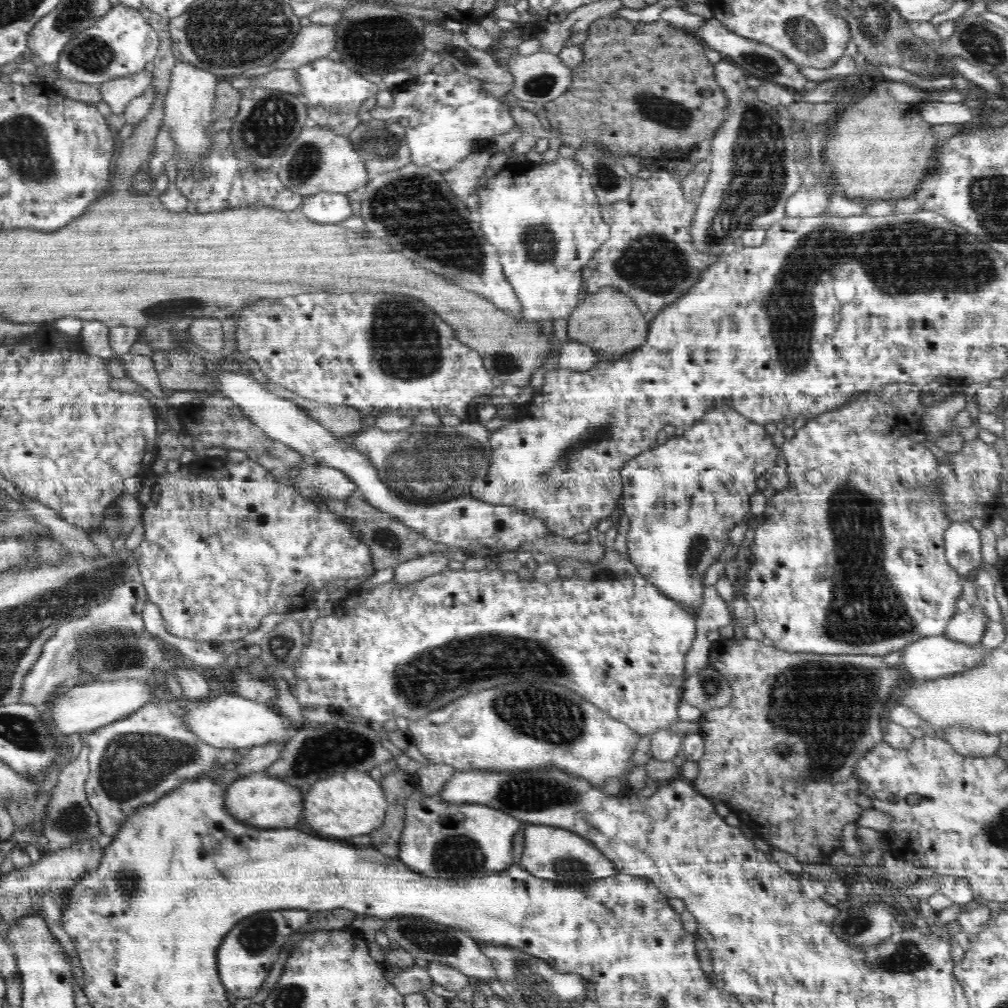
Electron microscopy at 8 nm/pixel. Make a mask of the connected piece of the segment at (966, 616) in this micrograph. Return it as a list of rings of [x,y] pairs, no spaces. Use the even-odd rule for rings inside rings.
[[[971,607],[965,613],[957,612],[949,620],[944,634],[954,642],[976,644],[981,642],[981,636],[990,621],[982,607]]]

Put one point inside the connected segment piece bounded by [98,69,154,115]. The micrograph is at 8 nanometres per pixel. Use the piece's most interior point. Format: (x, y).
(117, 94)

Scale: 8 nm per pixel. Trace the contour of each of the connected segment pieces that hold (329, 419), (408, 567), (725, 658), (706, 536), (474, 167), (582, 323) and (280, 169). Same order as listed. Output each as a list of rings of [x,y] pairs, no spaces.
[[[270,381],[264,385],[278,398],[285,398],[286,400],[295,402],[300,408],[306,411],[306,414],[310,416],[310,418],[318,420],[318,422],[320,422],[326,430],[332,432],[335,437],[344,439],[344,434],[348,434],[349,439],[350,434],[353,435],[366,428],[364,422],[362,422],[365,413],[357,408],[322,406],[322,404],[314,404],[314,406],[312,406],[312,402],[300,398],[300,396],[295,395],[294,392],[280,385]]]
[[[435,553],[434,555],[425,555],[410,560],[408,563],[398,565],[394,571],[393,580],[398,582],[402,587],[414,585],[426,576],[444,572],[448,567],[450,559],[444,557],[442,553]]]
[[[712,637],[709,655],[709,664],[712,669],[719,672],[732,689],[730,702],[719,709],[710,709],[699,718],[698,734],[704,741],[704,754],[700,757],[699,775],[692,781],[693,786],[700,794],[710,800],[724,803],[741,820],[741,824],[750,828],[756,837],[765,840],[767,847],[774,846],[782,852],[792,854],[794,858],[803,864],[820,864],[828,861],[834,850],[841,848],[842,828],[850,822],[857,822],[863,811],[855,802],[859,792],[859,780],[854,774],[853,766],[875,746],[883,740],[885,721],[880,717],[884,708],[894,704],[898,694],[892,694],[898,690],[898,682],[902,680],[902,668],[890,667],[884,664],[880,656],[864,655],[815,655],[808,652],[783,652],[774,646],[766,646],[762,641],[748,639],[722,639]]]
[[[718,400],[702,420],[686,427],[682,436],[672,436],[664,444],[630,459],[621,468],[620,476],[623,513],[631,522],[627,535],[628,554],[638,572],[664,596],[678,601],[697,618],[706,570],[728,546],[731,530],[750,516],[750,496],[759,491],[755,483],[758,477],[778,464],[781,458],[781,449],[773,445],[764,426],[738,414],[729,405],[729,400]]]
[[[487,151],[472,152],[462,158],[454,168],[450,168],[448,173],[444,173],[454,196],[466,203],[468,195],[477,190],[479,178],[483,176],[491,155]]]
[[[604,287],[587,296],[584,302],[579,302],[568,318],[567,338],[570,341],[591,346],[600,358],[609,361],[628,356],[645,343],[649,324],[644,319],[644,313],[627,293],[620,292],[614,287]]]
[[[315,124],[302,128],[298,138],[279,158],[276,172],[284,187],[303,198],[320,192],[347,194],[361,191],[370,182],[365,164],[350,144],[349,138],[334,134],[331,128]]]

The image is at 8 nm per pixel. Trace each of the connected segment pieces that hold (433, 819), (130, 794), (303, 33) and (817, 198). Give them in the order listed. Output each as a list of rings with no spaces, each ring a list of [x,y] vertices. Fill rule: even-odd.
[[[417,788],[406,802],[397,858],[428,878],[470,880],[490,876],[513,865],[512,845],[520,822],[485,804],[448,804],[441,794],[424,797]]]
[[[152,700],[124,720],[106,724],[86,736],[90,747],[90,776],[84,789],[88,803],[98,815],[98,826],[104,834],[115,835],[121,824],[138,807],[166,797],[168,792],[182,783],[197,779],[213,769],[222,748],[214,748],[186,730],[181,720],[184,713],[183,700],[169,703]]]
[[[335,23],[301,27],[290,48],[272,64],[272,71],[296,71],[307,63],[327,57],[335,50],[335,46]]]
[[[817,183],[810,189],[808,187],[801,188],[792,195],[785,206],[786,217],[809,217],[821,215],[825,212],[828,201],[832,199],[836,193],[828,193],[828,187]]]

